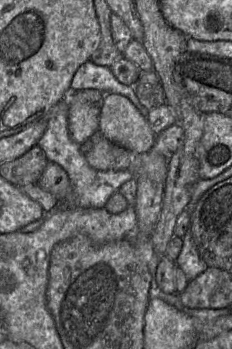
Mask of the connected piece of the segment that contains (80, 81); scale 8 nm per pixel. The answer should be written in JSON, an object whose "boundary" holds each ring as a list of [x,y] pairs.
{"boundary":[[[90,59],[75,72],[71,81],[71,90],[96,89],[103,94],[115,93],[127,97],[140,113],[147,117],[148,109],[139,102],[133,85],[119,82],[108,66],[100,66]]]}

